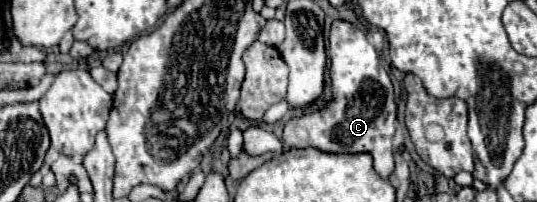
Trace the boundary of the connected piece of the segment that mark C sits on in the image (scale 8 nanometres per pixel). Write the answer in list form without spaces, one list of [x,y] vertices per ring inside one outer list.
[[[333,21],[329,31],[329,59],[331,83],[335,101],[327,103],[315,113],[295,117],[285,125],[283,143],[287,149],[315,147],[329,153],[357,153],[369,151],[379,175],[393,173],[393,133],[395,133],[395,95],[393,83],[383,69],[375,47],[367,35],[349,21]]]

